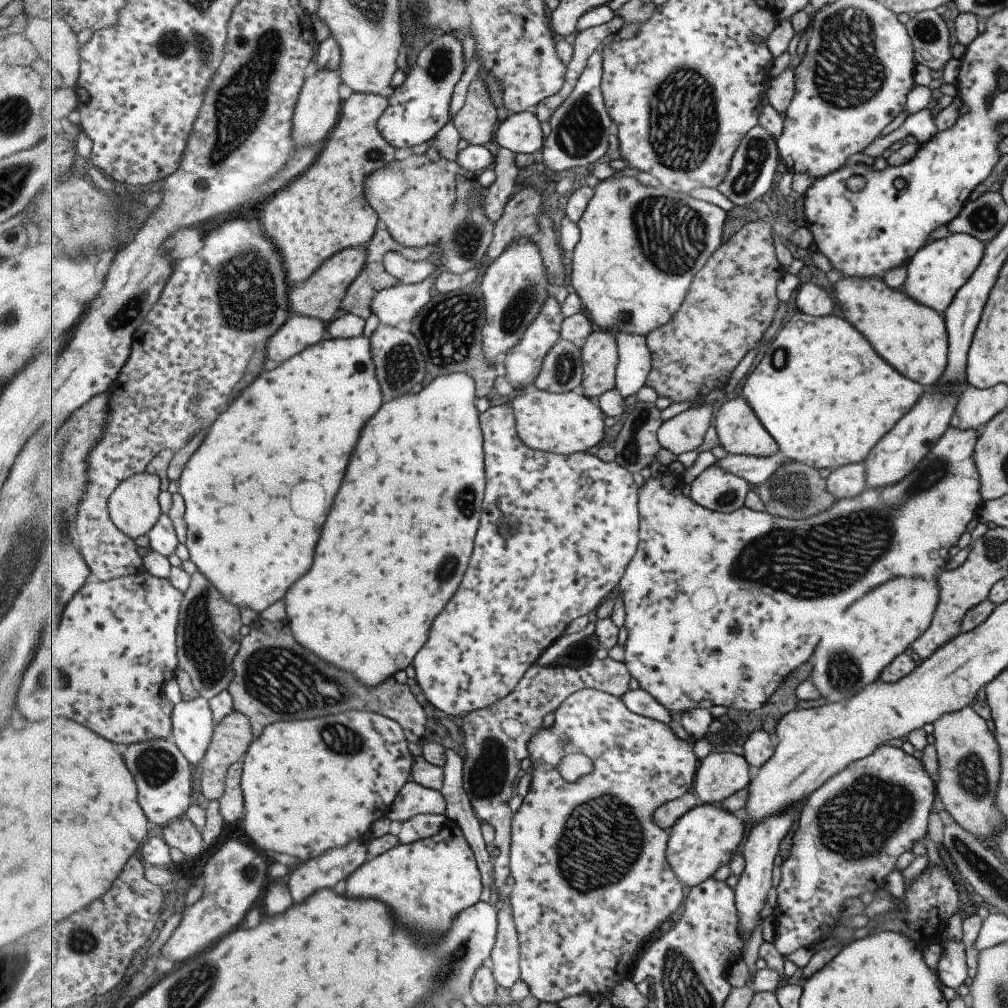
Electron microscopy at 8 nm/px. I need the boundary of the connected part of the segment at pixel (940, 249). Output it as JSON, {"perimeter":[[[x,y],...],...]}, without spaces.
{"perimeter":[[[949,234],[940,240],[929,240],[906,264],[903,294],[915,300],[917,304],[923,304],[935,310],[937,314],[942,314],[951,304],[957,290],[965,285],[977,268],[983,257],[984,246],[985,244],[969,234]]]}

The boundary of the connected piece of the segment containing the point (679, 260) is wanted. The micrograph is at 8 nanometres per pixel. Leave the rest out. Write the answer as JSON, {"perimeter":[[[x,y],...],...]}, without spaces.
{"perimeter":[[[631,176],[609,177],[599,181],[594,190],[595,196],[578,223],[580,242],[571,254],[573,289],[581,298],[590,320],[601,330],[646,336],[671,322],[685,302],[695,274],[705,268],[709,258],[724,244],[728,212],[687,194],[671,192],[665,186],[649,188]]]}

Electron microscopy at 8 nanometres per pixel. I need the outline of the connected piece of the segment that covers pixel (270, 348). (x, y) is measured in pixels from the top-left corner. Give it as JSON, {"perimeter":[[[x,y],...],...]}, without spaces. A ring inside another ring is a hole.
{"perimeter":[[[294,315],[277,330],[277,334],[269,338],[266,345],[267,356],[279,364],[285,363],[303,350],[321,342],[326,326],[319,318]]]}

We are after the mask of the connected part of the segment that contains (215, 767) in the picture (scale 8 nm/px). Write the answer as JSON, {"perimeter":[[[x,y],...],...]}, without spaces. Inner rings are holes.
{"perimeter":[[[234,710],[216,725],[216,732],[212,744],[209,745],[208,752],[201,762],[202,773],[200,776],[200,786],[205,798],[209,801],[219,801],[224,796],[228,778],[227,772],[229,772],[229,769],[233,765],[243,761],[244,756],[248,753],[249,747],[256,737],[253,734],[250,718],[237,710]]]}

